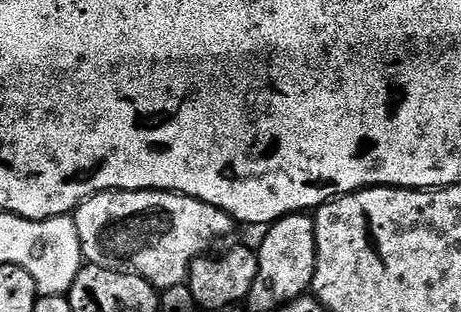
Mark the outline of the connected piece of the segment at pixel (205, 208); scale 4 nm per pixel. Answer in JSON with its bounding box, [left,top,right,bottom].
[72,191,236,289]

